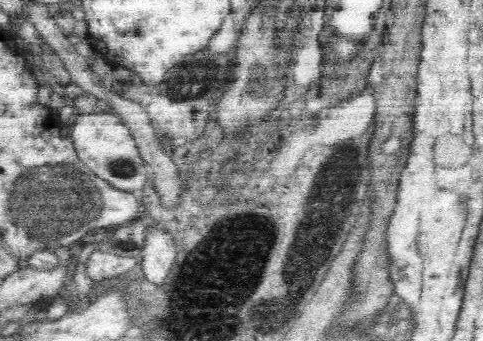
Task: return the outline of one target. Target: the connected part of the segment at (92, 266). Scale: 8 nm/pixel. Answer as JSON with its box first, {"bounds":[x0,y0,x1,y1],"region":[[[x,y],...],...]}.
{"bounds":[84,251,134,281],"region":[[[94,251],[90,254],[85,266],[84,273],[91,281],[106,279],[111,281],[116,273],[124,273],[124,271],[132,269],[134,263],[124,256]]]}

